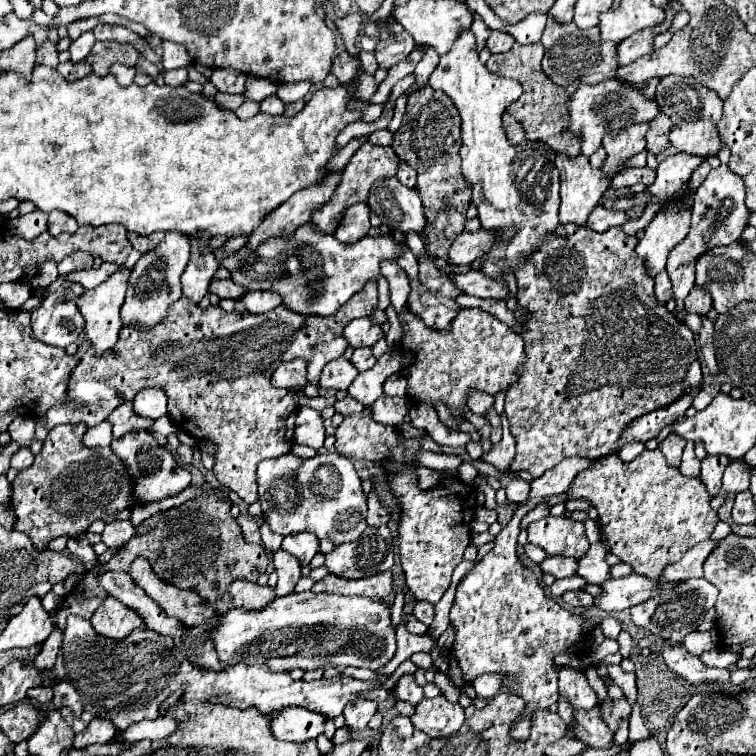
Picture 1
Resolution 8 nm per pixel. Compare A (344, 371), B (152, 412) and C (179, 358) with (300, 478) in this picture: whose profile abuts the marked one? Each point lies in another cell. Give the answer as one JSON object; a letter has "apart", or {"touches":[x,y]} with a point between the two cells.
{"A":"apart","B":"apart","C":{"touches":[256,469]}}

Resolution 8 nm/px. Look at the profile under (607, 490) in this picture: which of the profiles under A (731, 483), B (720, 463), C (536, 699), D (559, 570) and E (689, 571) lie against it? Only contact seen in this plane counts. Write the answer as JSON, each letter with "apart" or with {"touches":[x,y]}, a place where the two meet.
{"A":{"touches":[711,506]},"B":{"touches":[705,487]},"C":{"touches":[580,472]},"D":"apart","E":{"touches":[683,556]}}

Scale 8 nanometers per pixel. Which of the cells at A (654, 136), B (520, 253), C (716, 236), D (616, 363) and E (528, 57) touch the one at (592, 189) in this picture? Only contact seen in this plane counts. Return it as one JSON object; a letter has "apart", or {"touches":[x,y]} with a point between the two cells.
{"A":"apart","B":{"touches":[559,189]},"C":"apart","D":{"touches":[573,223]},"E":{"touches":[568,157]}}

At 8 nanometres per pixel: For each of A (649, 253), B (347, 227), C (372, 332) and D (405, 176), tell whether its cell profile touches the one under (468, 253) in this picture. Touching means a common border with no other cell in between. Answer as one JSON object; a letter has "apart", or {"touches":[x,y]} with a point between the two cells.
{"A":"apart","B":"apart","C":"apart","D":"apart"}

